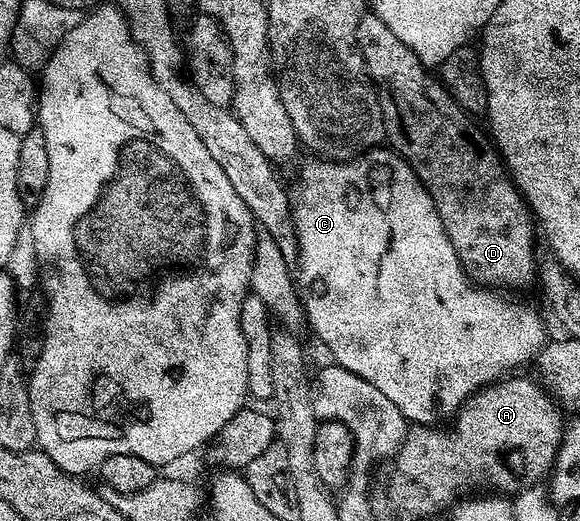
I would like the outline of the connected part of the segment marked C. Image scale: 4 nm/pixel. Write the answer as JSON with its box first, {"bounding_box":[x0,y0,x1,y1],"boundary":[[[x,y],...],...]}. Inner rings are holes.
{"bounding_box":[291,148,547,426],"boundary":[[[374,148],[358,154],[356,158],[348,160],[313,160],[301,170],[301,183],[297,191],[291,194],[291,213],[293,227],[297,233],[297,262],[299,270],[299,292],[303,297],[305,317],[308,329],[317,333],[317,338],[333,353],[332,361],[338,366],[347,368],[355,376],[365,381],[366,387],[378,390],[385,402],[395,404],[404,416],[406,423],[418,426],[437,426],[441,421],[452,419],[462,404],[482,390],[485,386],[492,386],[498,380],[512,375],[520,366],[525,366],[536,359],[537,353],[547,341],[545,322],[541,314],[533,306],[525,302],[516,302],[516,297],[506,296],[493,288],[474,285],[468,274],[461,267],[459,256],[455,248],[451,248],[451,240],[447,240],[447,232],[443,228],[443,220],[439,220],[439,212],[435,208],[435,200],[427,192],[427,188],[415,176],[415,172],[396,150],[392,148]],[[510,338],[509,346],[501,341]]]}

